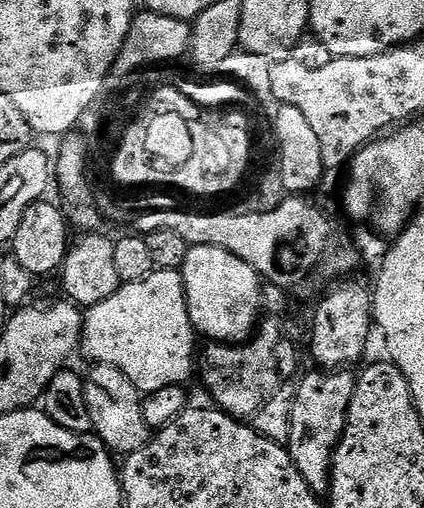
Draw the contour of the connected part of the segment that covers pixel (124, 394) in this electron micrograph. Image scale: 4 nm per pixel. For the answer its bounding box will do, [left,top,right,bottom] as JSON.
[83,363,149,456]

